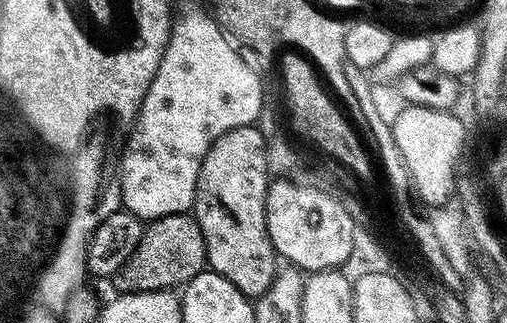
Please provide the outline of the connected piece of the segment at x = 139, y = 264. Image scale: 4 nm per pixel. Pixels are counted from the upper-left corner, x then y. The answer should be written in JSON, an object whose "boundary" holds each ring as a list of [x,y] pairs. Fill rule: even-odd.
{"boundary":[[[191,214],[167,215],[154,219],[145,226],[138,249],[134,249],[122,270],[116,272],[115,290],[120,293],[171,292],[173,289],[183,288],[199,271],[205,270],[207,261],[206,241],[202,237],[202,229]]]}

